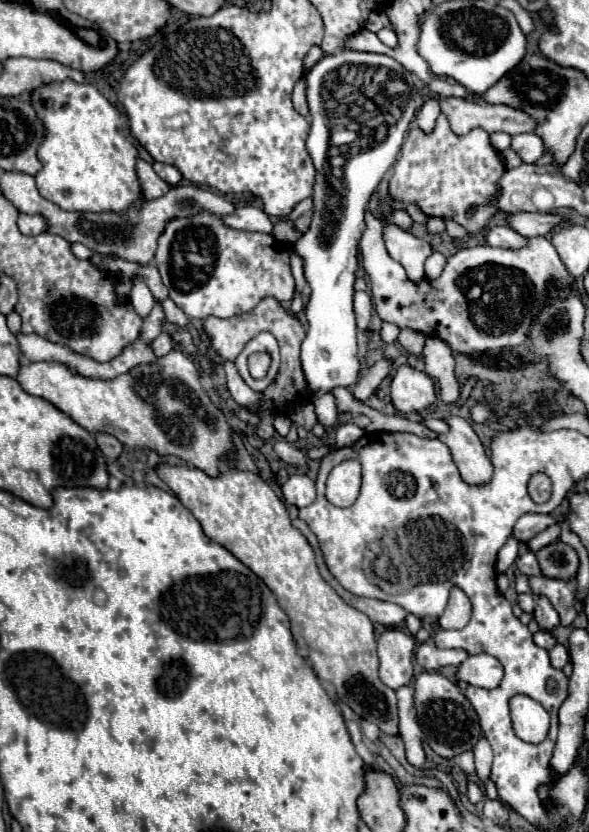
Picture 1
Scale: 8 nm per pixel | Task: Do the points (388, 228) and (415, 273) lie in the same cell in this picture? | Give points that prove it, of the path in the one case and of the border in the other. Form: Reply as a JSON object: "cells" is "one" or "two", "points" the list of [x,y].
{"cells":"one","points":[[406,251]]}

